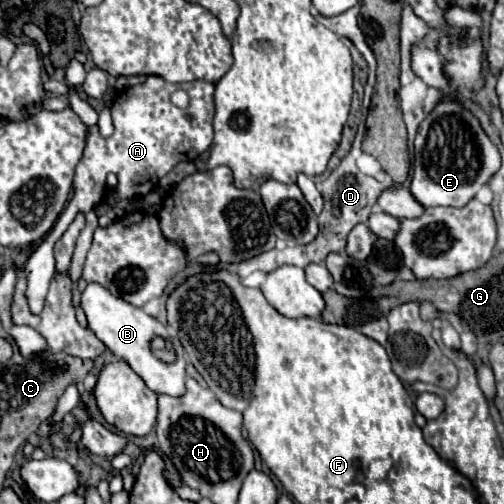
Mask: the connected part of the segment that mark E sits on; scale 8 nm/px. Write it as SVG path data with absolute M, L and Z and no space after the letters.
M442 99L420 123L414 141L414 177L410 191L420 205L464 207L500 169L498 147L484 133L480 121L460 101Z

